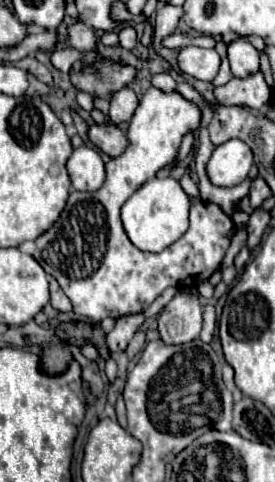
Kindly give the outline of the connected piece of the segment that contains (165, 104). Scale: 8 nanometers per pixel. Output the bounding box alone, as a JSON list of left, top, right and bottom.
[35,86,235,324]

